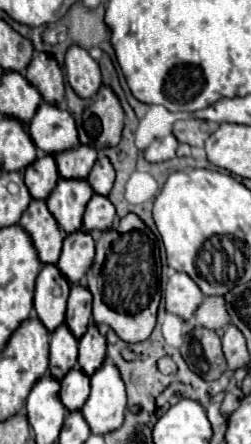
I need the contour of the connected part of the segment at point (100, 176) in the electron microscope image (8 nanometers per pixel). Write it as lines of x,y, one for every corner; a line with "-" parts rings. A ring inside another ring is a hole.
99,152
99,158
93,166
93,170
87,176
87,182
91,184
95,194
103,194
107,196
113,188
113,180
115,180
115,170
111,166
111,162
103,156
103,152

